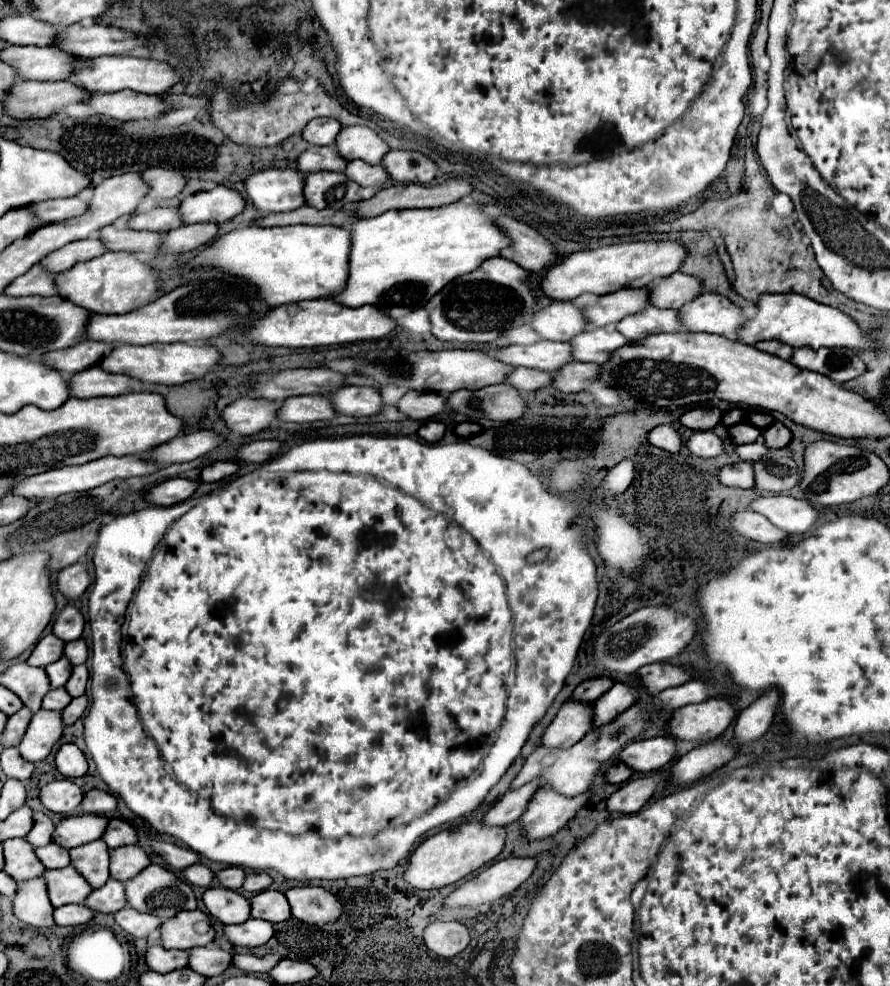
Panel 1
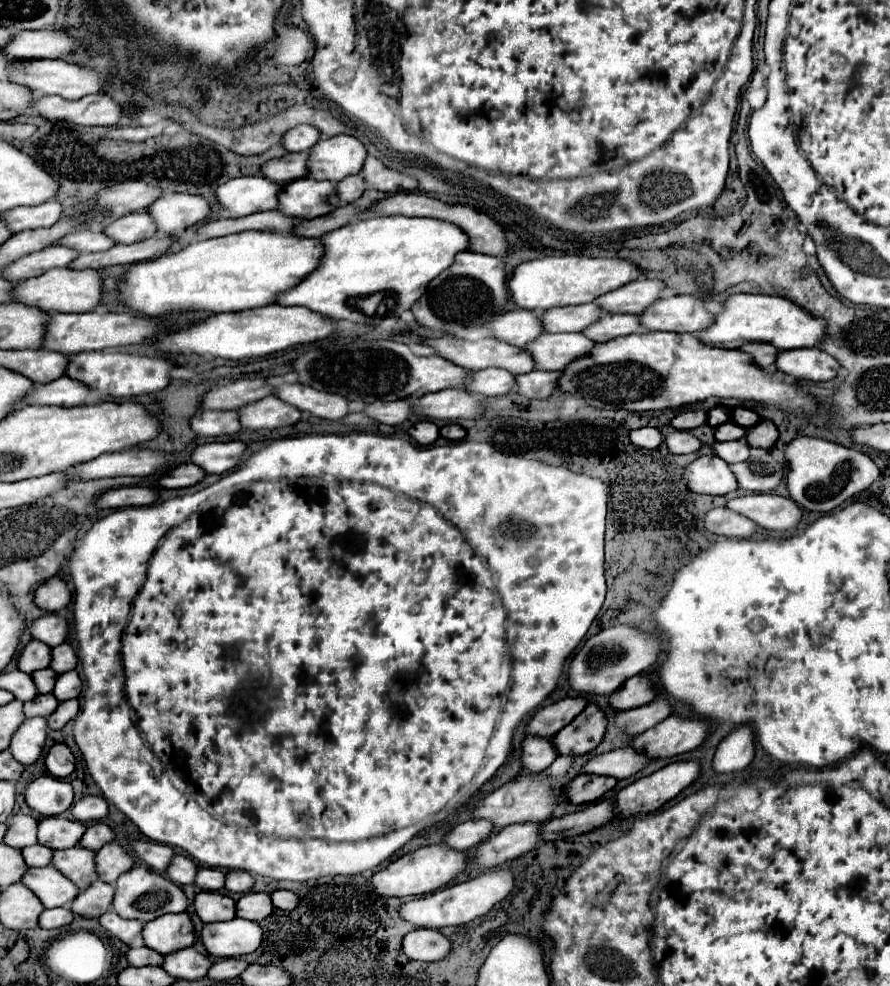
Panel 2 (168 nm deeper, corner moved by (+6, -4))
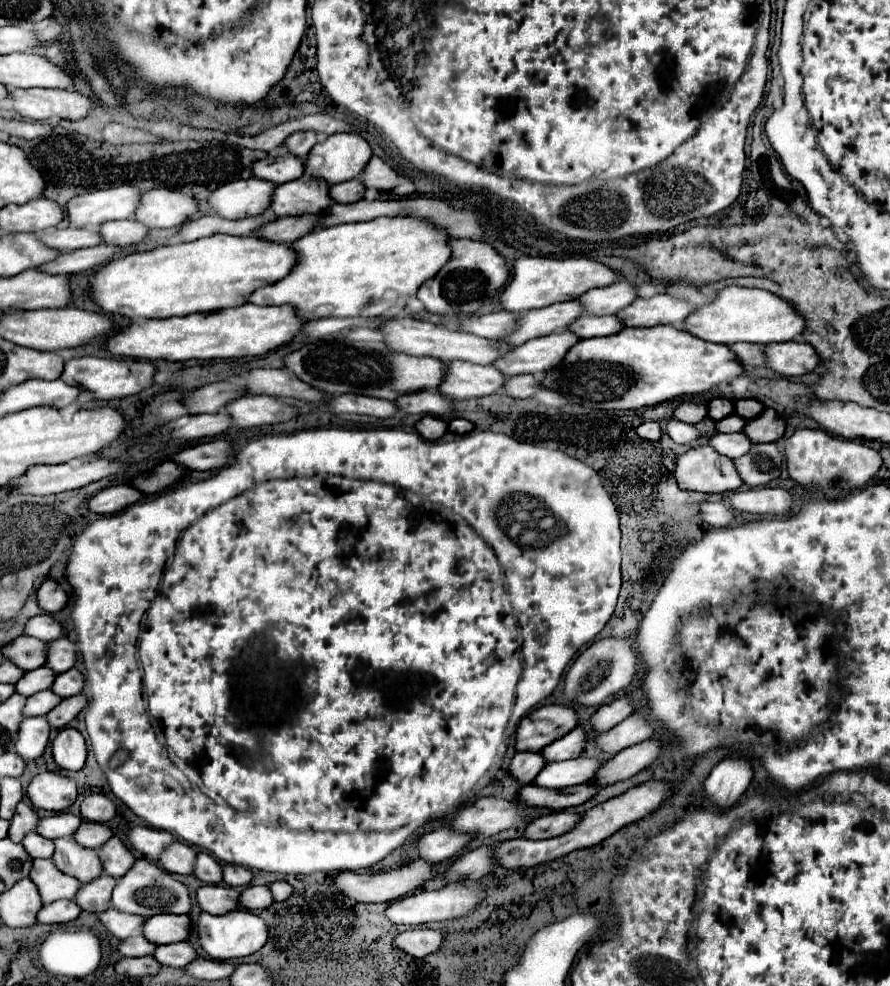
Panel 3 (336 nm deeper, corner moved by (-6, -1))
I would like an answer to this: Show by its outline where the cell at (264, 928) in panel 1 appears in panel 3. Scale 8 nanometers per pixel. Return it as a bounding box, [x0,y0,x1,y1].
[198,910,268,960]

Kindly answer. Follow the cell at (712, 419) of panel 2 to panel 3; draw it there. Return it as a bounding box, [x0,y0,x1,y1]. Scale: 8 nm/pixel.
[710,398,734,420]

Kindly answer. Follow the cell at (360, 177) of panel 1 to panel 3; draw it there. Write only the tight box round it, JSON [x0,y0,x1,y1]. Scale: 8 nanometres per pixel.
[330,178,366,204]

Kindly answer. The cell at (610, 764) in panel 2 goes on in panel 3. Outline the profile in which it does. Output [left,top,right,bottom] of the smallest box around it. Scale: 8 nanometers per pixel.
[534,758,602,788]

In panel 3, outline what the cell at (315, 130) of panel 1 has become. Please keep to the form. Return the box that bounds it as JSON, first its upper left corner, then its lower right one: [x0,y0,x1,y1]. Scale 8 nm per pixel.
[284,130,318,158]

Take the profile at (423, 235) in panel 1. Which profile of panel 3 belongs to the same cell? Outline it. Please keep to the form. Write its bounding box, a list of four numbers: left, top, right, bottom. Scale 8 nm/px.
[250,216,450,320]

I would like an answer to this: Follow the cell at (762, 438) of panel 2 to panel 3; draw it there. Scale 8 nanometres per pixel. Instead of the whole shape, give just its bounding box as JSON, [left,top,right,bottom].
[744,408,786,442]

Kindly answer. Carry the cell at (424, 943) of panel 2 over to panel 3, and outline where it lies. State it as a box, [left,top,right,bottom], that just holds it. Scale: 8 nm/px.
[394,928,444,958]

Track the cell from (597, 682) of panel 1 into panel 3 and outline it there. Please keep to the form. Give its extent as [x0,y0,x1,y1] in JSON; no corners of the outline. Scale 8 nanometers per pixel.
[516,704,578,750]

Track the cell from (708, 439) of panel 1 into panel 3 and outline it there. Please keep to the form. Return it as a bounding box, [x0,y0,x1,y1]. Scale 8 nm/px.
[666,420,700,444]

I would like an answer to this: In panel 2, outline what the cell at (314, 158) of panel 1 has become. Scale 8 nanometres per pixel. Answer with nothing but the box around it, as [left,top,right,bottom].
[260,153,308,185]

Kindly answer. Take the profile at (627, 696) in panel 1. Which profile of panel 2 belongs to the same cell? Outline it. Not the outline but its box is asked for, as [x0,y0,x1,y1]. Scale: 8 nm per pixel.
[552,703,604,755]

